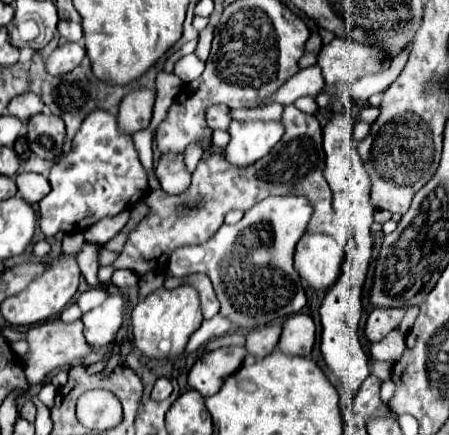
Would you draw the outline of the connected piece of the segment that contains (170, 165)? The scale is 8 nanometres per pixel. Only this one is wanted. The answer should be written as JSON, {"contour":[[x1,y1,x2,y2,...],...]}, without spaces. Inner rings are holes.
{"contour":[[183,154,163,156,155,168,155,174,167,194,181,194,191,182,191,174,185,170,183,164]]}

